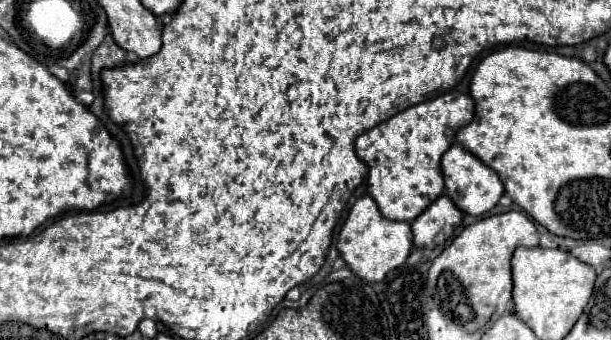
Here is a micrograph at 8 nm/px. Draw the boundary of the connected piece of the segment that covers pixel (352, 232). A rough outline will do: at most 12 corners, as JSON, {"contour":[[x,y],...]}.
{"contour":[[365,195],[341,227],[347,267],[375,283],[411,255],[407,221]]}

